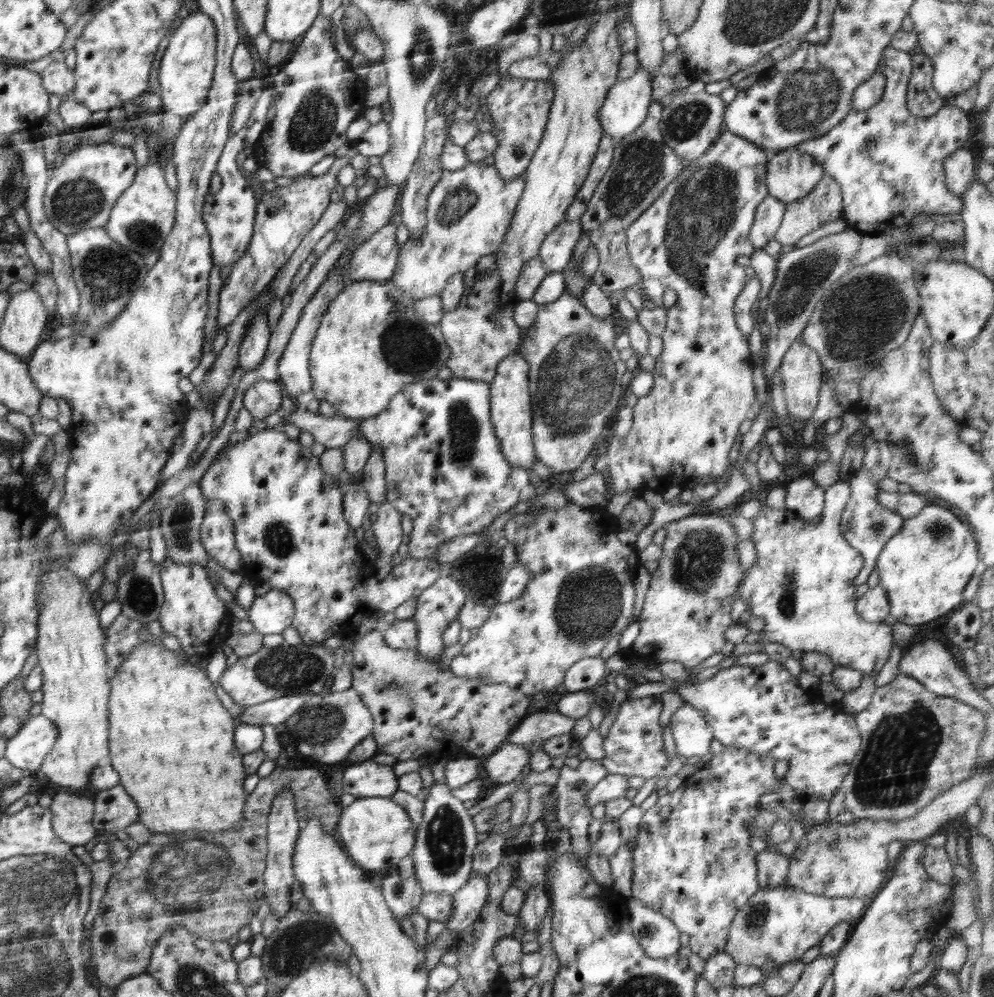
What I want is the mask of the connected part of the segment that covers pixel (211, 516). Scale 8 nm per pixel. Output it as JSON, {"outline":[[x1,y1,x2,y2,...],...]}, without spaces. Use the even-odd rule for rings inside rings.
{"outline":[[211,500,206,508,200,542,208,556,212,556,222,568,244,572,240,552,236,550,233,520,219,501]]}

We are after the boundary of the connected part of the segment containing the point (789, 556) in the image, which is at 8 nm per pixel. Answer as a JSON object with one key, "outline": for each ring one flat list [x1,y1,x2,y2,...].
{"outline":[[840,479,836,481,831,486,827,487,824,491,824,504,821,512,821,521,817,524,812,523,812,521,807,521,796,516,795,513,791,512,788,508,778,509,772,508,769,505,762,506,762,512,753,518,753,530,752,536,750,536,750,541,754,543,754,548,756,549,756,563,752,564,752,568,746,570,746,576,744,580,740,582,740,588,735,591,736,596,734,596,734,601,737,599,742,599,746,605,748,605,749,610,745,617,750,615,754,618,763,618,766,621,766,625,759,632,762,636,762,642,778,642,782,645,783,649,788,647,792,650,801,650,801,651,816,651,823,652,826,656,830,657,830,660,836,665,845,666,848,668,856,669,858,672,862,673,863,676,869,676,870,678,876,678,878,673,882,670,882,666,888,662,890,656,890,650,892,648,893,640,893,630,891,626,885,623,870,623,862,620,858,614,855,612,855,607,857,604,858,598,856,597,856,586,854,586,854,578,860,573,860,569,863,566,863,558,860,557,860,554,852,548,850,544,842,537,841,532,841,517,845,509,846,503,850,498,850,487,849,479]]}

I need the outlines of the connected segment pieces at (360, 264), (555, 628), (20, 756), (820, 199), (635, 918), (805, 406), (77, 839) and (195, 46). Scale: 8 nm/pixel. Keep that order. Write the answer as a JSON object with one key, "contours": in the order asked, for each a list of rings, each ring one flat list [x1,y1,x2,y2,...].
{"contours":[[[395,220,383,226,350,257,343,268,346,284,360,280,390,280,396,270,399,255,397,224]],[[568,501,563,508,557,510,550,509,536,516,530,516,526,512,514,515,508,519,508,522,506,522,502,528,501,535,506,538,508,543,514,543,518,561,520,561,522,565,526,565,526,569,532,573,530,574,528,588,526,588,522,596,518,596,518,599,512,600,508,602,508,604,496,603,491,605,490,616,488,620,484,622,484,625,479,628,478,635,464,644,462,651,457,656,446,662,448,669,456,674,456,676,466,677,472,681,474,681,474,679,482,679,482,681,486,681,488,685,505,683,510,685,512,689,517,689,527,695,558,693,558,687,564,684,564,678,568,668,571,668,574,663,583,658,598,657,600,652,602,652,602,648,610,642,611,638,614,638,616,634,624,630,626,625,628,626,639,620,634,614,636,599,634,580,642,563,639,559,639,553,635,550,633,545,626,545,619,542,617,532,616,519,609,515,608,512,593,507,578,507,577,504,571,501]],[[42,713,29,717,28,722,12,738,7,739,4,758,16,768,35,773,42,767,58,736,55,721]],[[825,174,808,196,800,201,786,203,783,221,774,239,785,249,794,248,802,236,841,216,843,211,840,185,837,180]],[[629,897,629,925,644,954,666,958,680,950,680,930,660,912,646,907,641,900]],[[799,337,783,356,779,371,789,416,808,421,817,407,823,381,818,353]],[[61,789,49,806,54,831,69,845,82,846,97,836,94,827,95,801]],[[194,11,175,30,160,60,158,94,166,112,186,120,204,107,213,84,217,49,217,30,213,20,202,11]]]}

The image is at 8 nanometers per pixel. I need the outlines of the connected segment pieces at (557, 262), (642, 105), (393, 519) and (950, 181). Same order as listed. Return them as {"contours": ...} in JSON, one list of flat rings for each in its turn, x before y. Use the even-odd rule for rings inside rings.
{"contours":[[[573,220,572,222,562,221,546,235,538,255,548,272,562,272,565,269,581,234,581,221]],[[638,66,638,70,636,70,636,73,632,77,623,80,618,79,614,83,614,86,610,88,604,103,600,106,600,111,598,111,598,122,600,122,603,132,612,141,618,142,623,140,644,123,647,111,652,103,652,81,650,73]],[[384,501,378,508,376,521,372,523,370,533,376,539,378,548,376,578,382,581,398,559,397,553,402,544,403,530,401,527,401,512,398,512,388,501]],[[959,148,954,154,945,158,943,169,949,192,960,198,962,193,966,193,969,182,972,182,975,176,976,164,973,154,964,148]]]}

